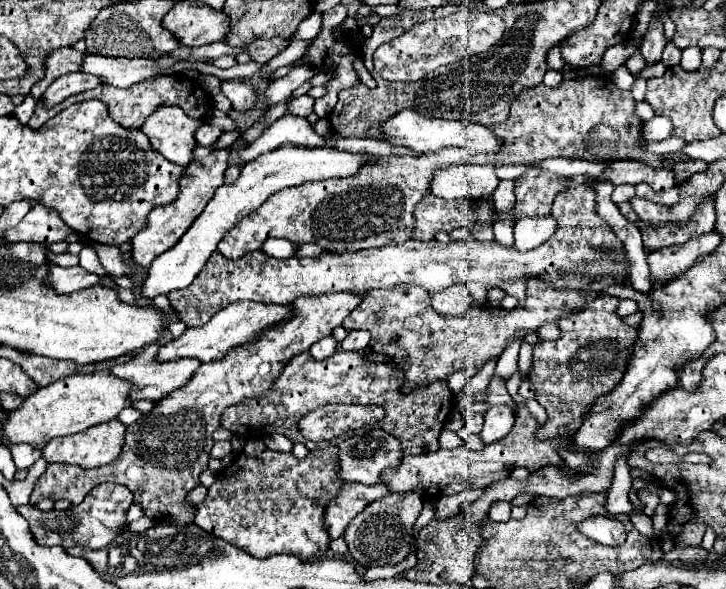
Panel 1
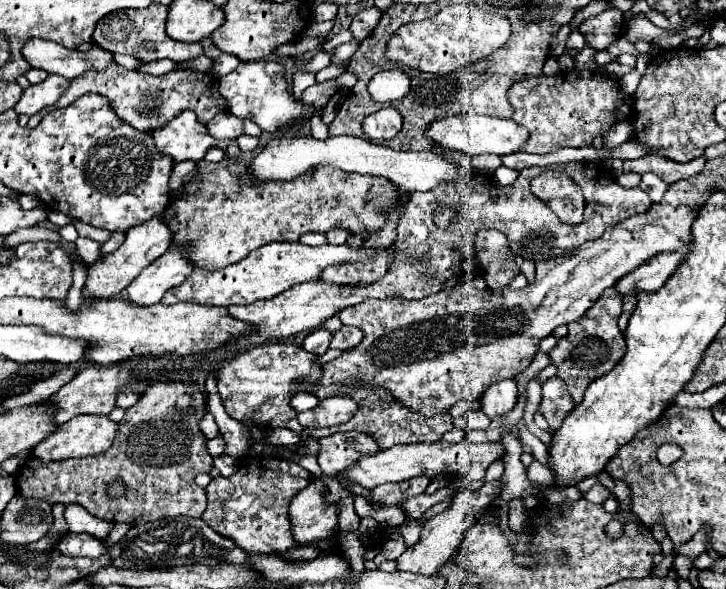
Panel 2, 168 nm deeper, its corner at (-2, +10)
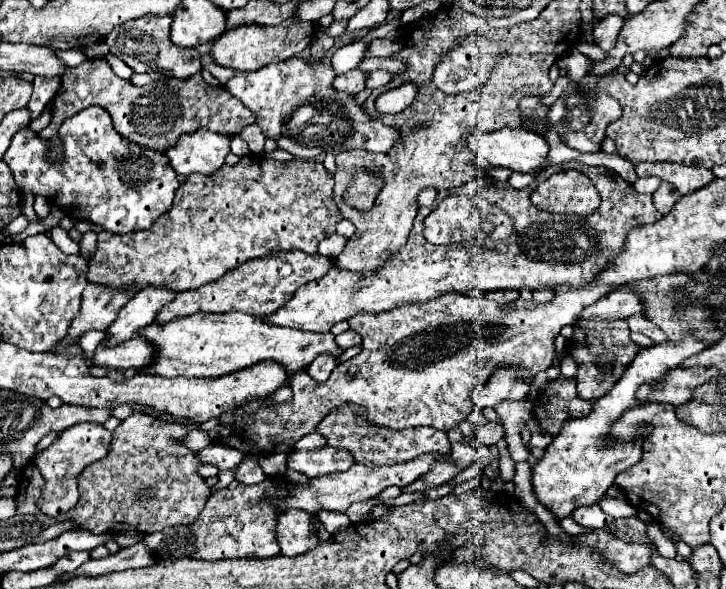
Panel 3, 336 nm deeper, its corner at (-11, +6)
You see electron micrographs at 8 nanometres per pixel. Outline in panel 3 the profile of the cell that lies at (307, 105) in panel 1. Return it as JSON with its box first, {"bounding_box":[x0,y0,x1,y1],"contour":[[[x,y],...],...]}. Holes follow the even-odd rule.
{"bounding_box":[334,70,368,94],"contour":[[[348,70],[340,76],[336,76],[336,82],[334,82],[334,88],[338,92],[348,92],[348,94],[358,94],[360,90],[366,88],[366,78],[368,74],[362,72],[362,70]]]}

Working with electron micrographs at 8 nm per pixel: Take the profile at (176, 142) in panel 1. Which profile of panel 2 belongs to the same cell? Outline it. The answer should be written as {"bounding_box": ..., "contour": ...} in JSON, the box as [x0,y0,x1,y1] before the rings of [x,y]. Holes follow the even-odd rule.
{"bounding_box":[153,110,227,162],"contour":[[[183,110],[163,128],[153,132],[155,144],[161,154],[171,156],[175,162],[201,160],[211,146],[227,148],[227,142],[219,142],[207,134],[207,128],[197,120],[195,112]]]}

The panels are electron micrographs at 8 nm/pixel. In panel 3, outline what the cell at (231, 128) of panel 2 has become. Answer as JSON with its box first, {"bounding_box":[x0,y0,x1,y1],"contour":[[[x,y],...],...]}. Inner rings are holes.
{"bounding_box":[240,124,264,154],"contour":[[[252,124],[252,126],[246,126],[242,132],[240,132],[240,138],[244,138],[248,142],[248,148],[252,150],[252,154],[262,154],[262,148],[264,148],[264,134],[260,130],[260,126]]]}

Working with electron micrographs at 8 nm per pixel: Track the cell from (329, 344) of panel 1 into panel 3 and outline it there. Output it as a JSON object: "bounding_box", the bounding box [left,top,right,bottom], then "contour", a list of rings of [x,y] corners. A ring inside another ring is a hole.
{"bounding_box":[306,358,336,382],"contour":[[[316,358],[316,362],[312,362],[312,366],[306,372],[312,376],[312,380],[326,382],[330,372],[334,370],[334,366],[336,366],[336,362],[332,362],[332,358]]]}

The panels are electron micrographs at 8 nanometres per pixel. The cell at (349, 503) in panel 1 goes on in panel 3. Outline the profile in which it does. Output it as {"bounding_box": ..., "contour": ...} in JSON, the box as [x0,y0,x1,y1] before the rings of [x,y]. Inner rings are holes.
{"bounding_box":[276,510,318,556],"contour":[[[288,510],[278,514],[276,540],[280,554],[284,556],[298,556],[312,550],[318,544],[318,536],[310,528],[310,514],[304,514],[304,510]]]}

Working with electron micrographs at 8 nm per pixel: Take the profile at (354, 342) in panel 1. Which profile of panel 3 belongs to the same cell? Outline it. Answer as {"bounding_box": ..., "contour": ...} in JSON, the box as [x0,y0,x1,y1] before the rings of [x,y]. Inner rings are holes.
{"bounding_box":[336,330,362,348],"contour":[[[346,330],[344,334],[340,334],[340,336],[336,336],[336,344],[340,346],[340,348],[352,348],[352,346],[356,346],[356,344],[360,344],[362,342],[362,338],[360,338],[360,334],[358,332],[354,332],[354,330]]]}

